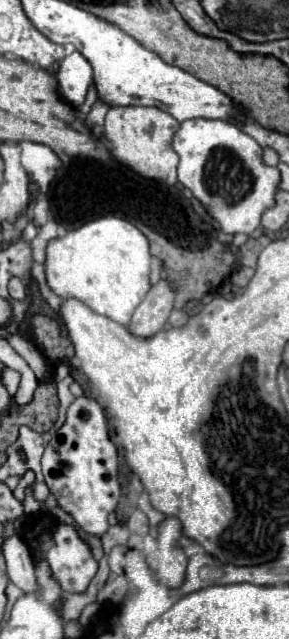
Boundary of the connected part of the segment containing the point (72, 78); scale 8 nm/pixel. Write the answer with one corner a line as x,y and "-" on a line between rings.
73,51
61,61
57,81
61,97
69,101
73,107
81,107
91,85
95,87
93,69
79,51

